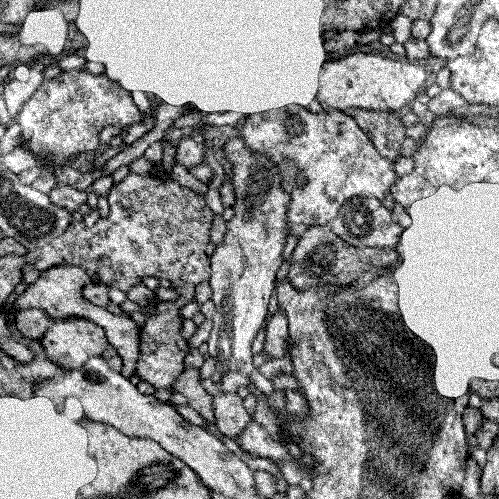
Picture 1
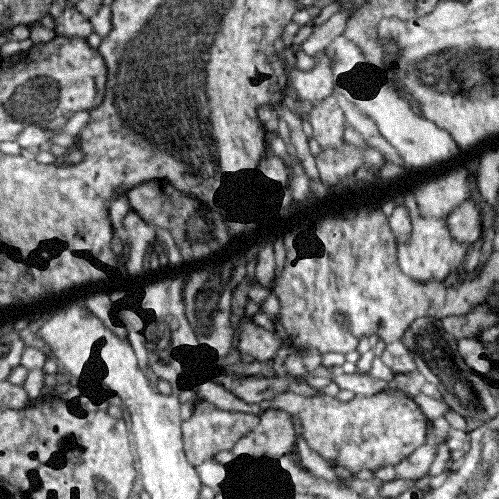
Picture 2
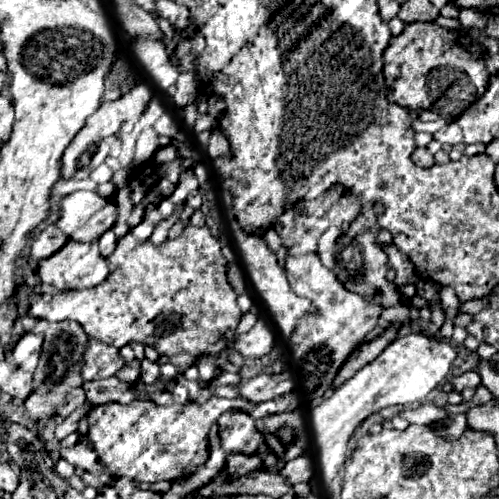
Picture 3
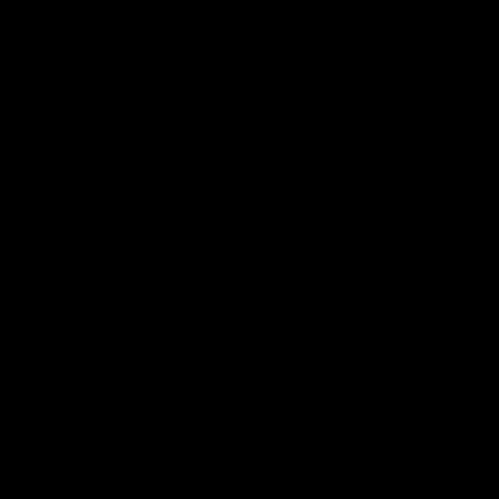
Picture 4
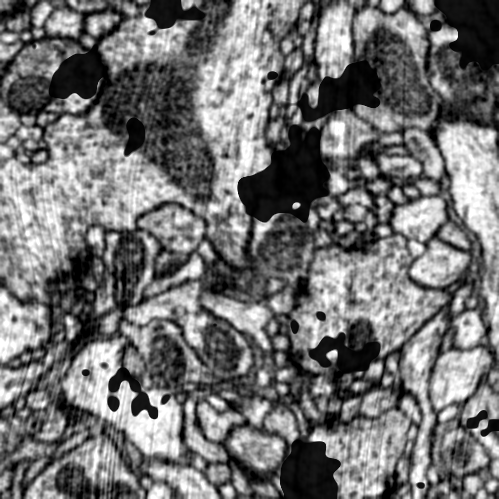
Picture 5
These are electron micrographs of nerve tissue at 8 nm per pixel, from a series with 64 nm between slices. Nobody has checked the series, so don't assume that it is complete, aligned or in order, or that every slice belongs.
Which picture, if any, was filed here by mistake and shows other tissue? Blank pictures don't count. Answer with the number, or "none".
none

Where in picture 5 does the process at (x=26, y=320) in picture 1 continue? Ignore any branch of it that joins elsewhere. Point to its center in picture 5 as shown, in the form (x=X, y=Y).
(x=453, y=236)

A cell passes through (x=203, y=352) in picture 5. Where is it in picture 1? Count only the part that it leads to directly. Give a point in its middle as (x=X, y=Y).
(x=241, y=287)

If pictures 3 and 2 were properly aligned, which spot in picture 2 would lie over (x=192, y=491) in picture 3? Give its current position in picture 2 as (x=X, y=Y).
(x=319, y=484)

